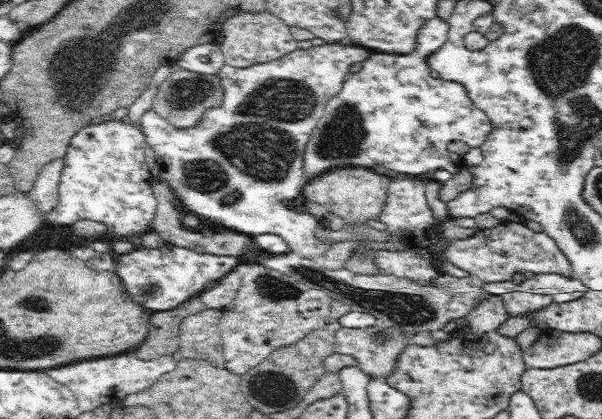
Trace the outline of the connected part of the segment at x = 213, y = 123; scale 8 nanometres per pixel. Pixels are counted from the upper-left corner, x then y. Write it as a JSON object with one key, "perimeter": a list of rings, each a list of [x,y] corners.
{"perimeter":[[[217,42],[187,48],[177,56],[177,66],[197,74],[216,74],[224,97],[219,106],[208,108],[203,113],[197,126],[185,130],[174,128],[153,110],[141,115],[142,134],[160,166],[159,179],[173,189],[181,204],[203,219],[208,218],[211,222],[252,237],[267,233],[280,236],[290,250],[302,254],[303,258],[322,259],[333,242],[323,242],[317,236],[319,220],[302,205],[289,206],[282,202],[297,198],[307,181],[303,168],[304,152],[325,112],[327,101],[341,90],[349,67],[355,62],[367,60],[372,53],[370,49],[357,48],[356,45],[325,43],[294,50],[271,62],[237,68],[225,62]]]}

